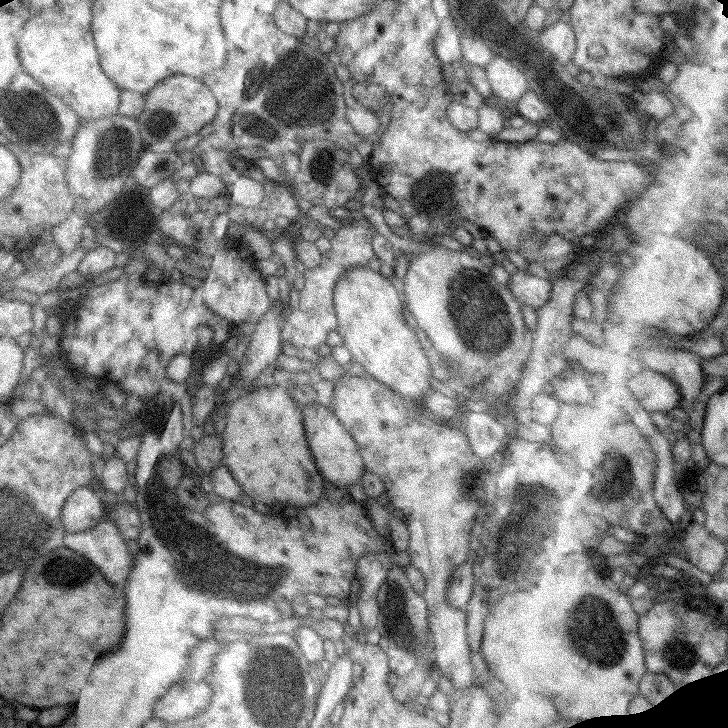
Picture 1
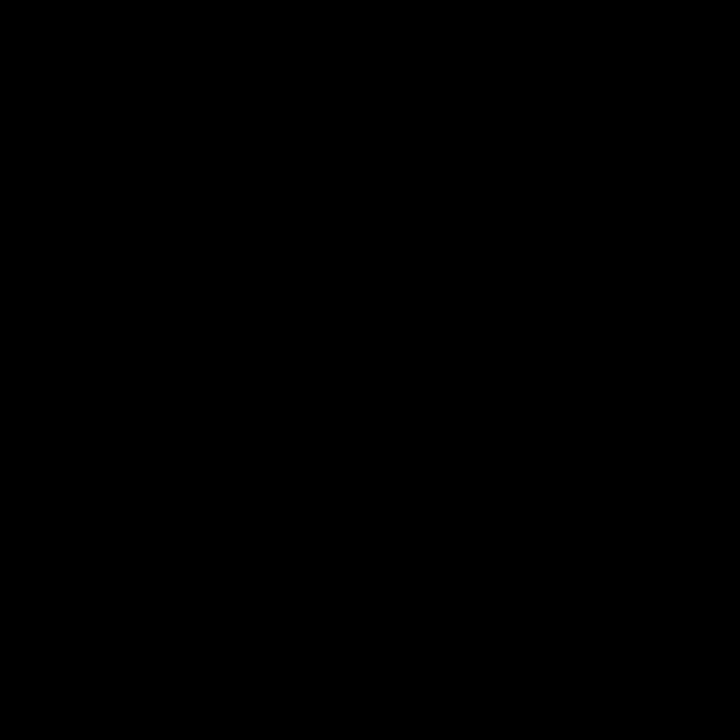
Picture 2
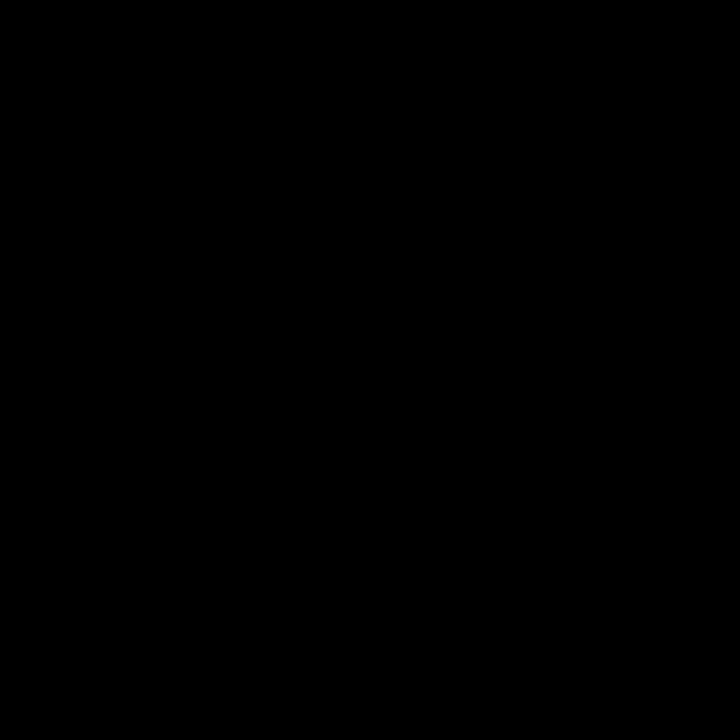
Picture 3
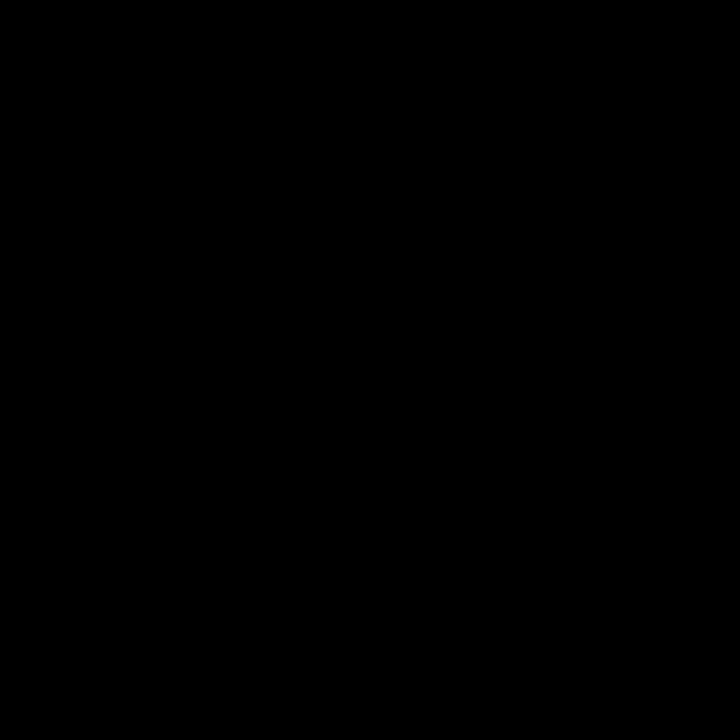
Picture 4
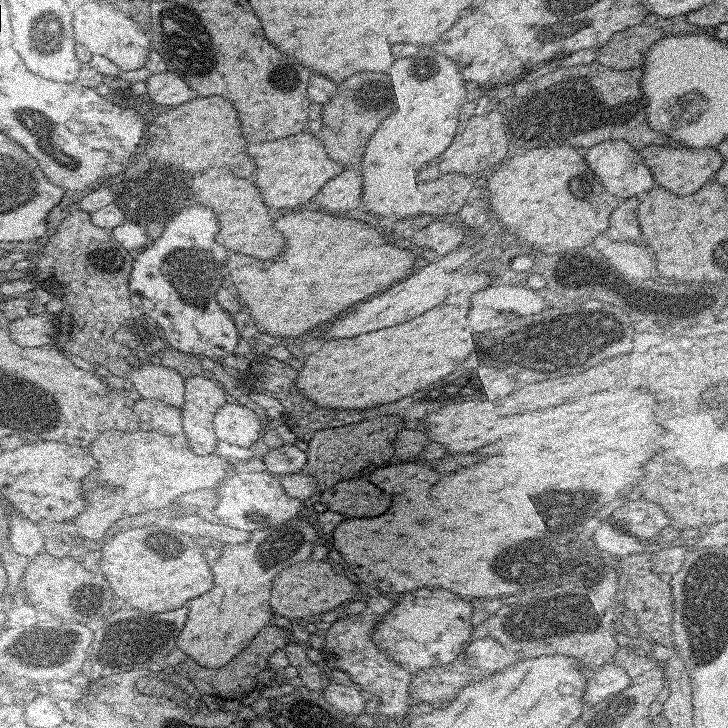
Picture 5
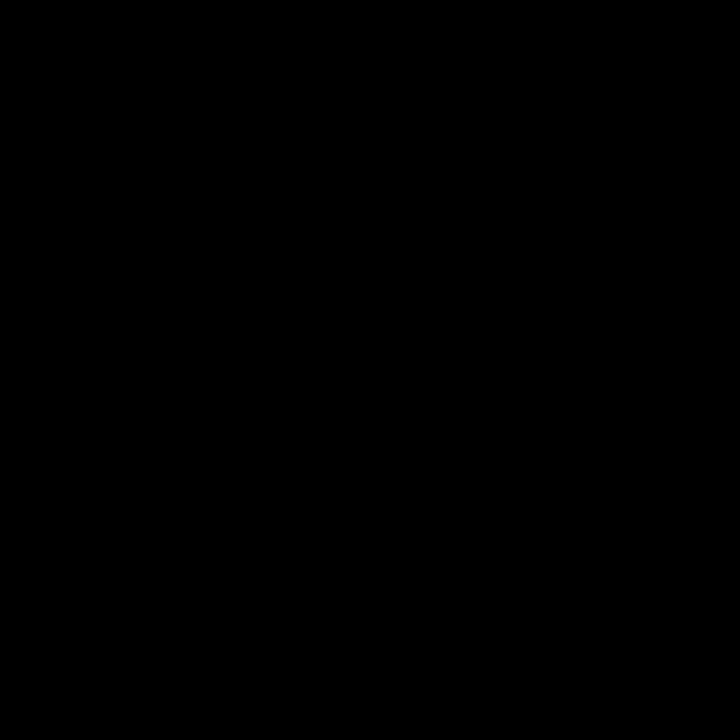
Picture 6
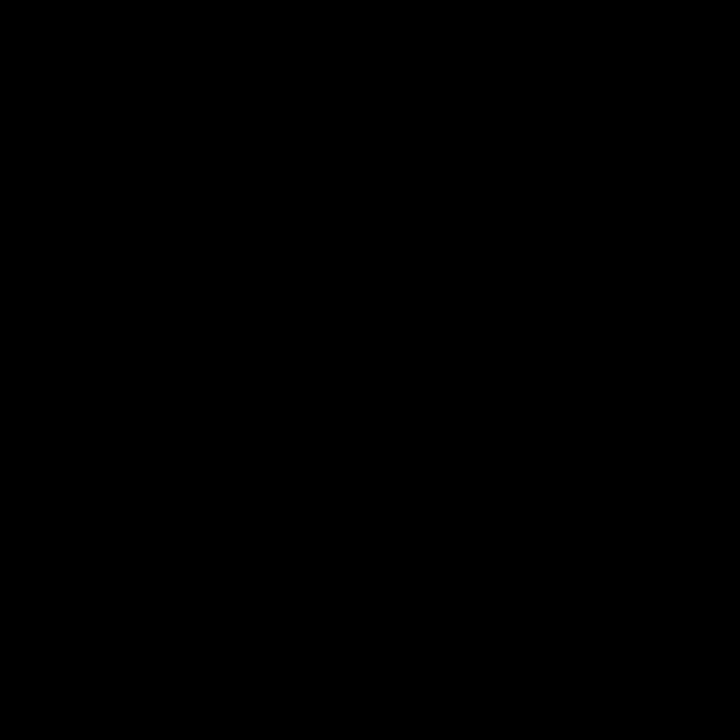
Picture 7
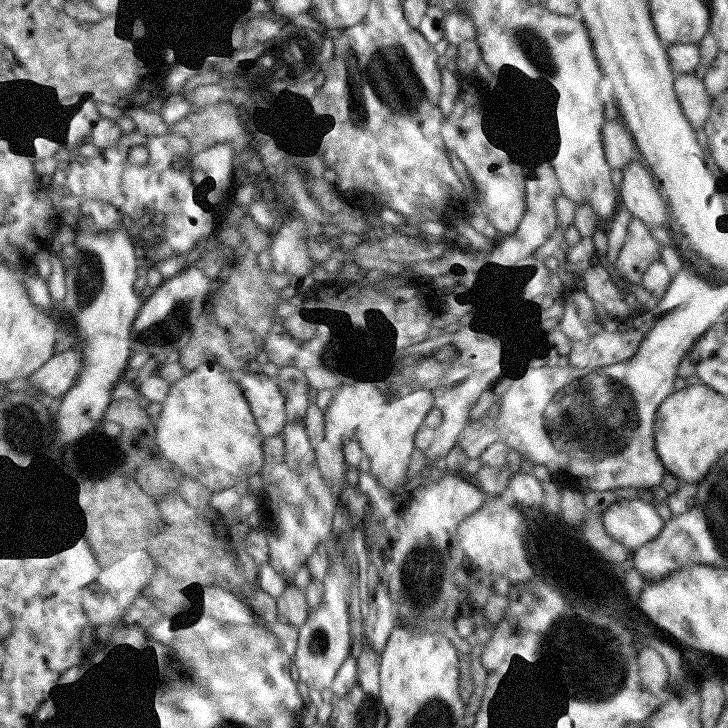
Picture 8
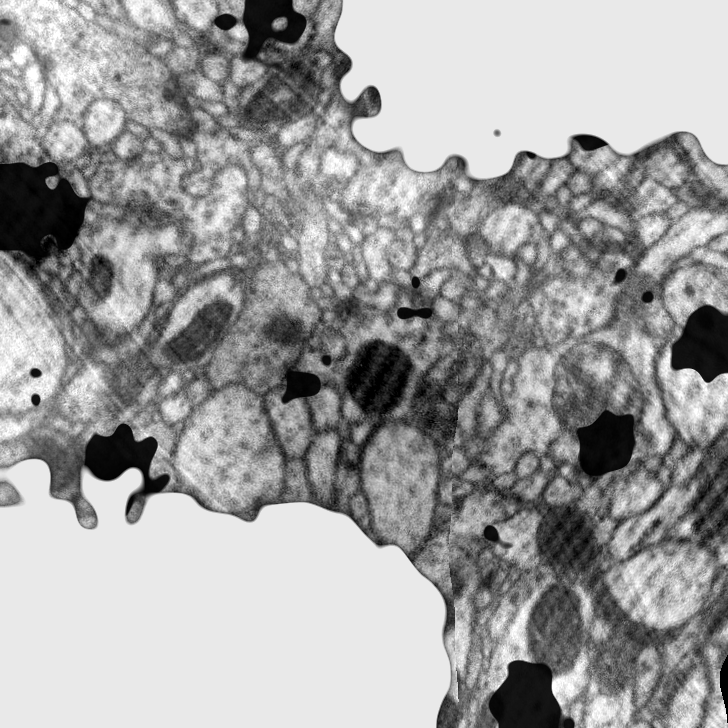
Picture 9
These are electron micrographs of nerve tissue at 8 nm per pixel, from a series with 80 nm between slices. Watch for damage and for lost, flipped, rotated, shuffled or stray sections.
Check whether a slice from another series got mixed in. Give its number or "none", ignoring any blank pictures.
5

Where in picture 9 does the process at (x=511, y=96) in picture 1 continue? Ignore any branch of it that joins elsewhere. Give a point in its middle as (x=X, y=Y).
(x=661, y=164)

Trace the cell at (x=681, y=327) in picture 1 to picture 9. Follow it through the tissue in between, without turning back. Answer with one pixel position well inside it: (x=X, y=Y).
(x=699, y=387)

